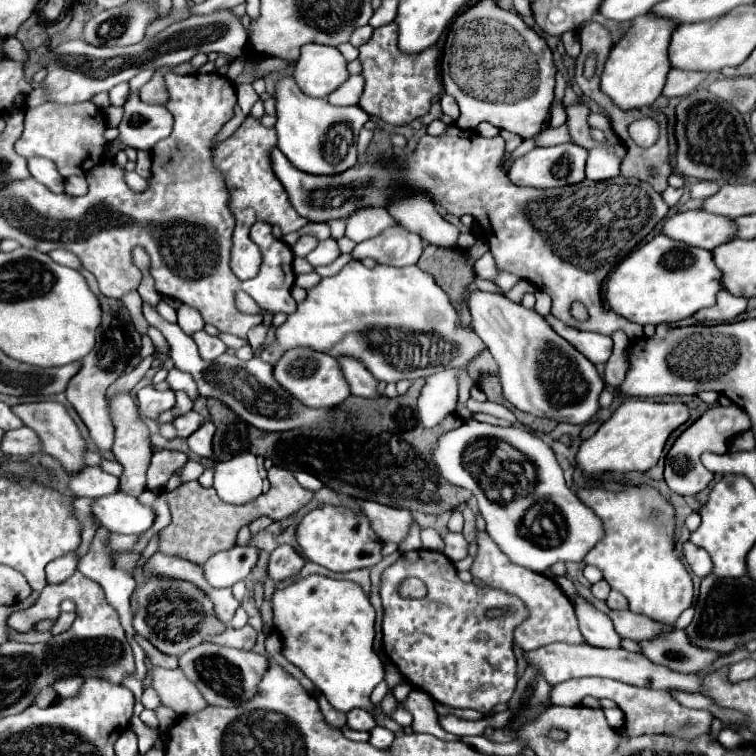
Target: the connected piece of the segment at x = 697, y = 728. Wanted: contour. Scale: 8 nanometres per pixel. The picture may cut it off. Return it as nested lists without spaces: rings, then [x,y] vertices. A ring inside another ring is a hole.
[[[574,679],[574,681],[566,681],[562,685],[556,685],[550,693],[550,699],[554,705],[578,705],[582,703],[585,696],[592,696],[597,699],[612,699],[626,717],[626,729],[630,737],[638,737],[638,735],[652,735],[652,733],[666,733],[672,737],[682,737],[682,739],[690,739],[690,737],[698,737],[710,731],[710,723],[712,723],[712,713],[710,711],[700,711],[700,709],[688,709],[682,707],[670,693],[666,691],[652,691],[652,689],[642,689],[642,687],[634,687],[634,685],[626,685],[622,681],[614,681],[614,679]]]

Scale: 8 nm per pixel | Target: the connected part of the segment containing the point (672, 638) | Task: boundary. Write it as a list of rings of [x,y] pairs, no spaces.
[[[674,629],[662,633],[662,637],[656,637],[654,641],[642,641],[640,647],[650,661],[666,665],[678,673],[706,671],[718,657],[722,657],[718,651],[696,647],[684,631]]]

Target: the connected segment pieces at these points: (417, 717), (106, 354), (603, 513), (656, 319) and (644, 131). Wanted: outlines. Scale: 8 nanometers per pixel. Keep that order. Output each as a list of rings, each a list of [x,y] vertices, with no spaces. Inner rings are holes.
[[[414,689],[408,695],[408,701],[402,705],[414,715],[414,731],[416,733],[430,733],[430,735],[434,735],[438,739],[446,739],[446,741],[458,739],[456,735],[450,735],[440,727],[438,713],[434,711],[434,701],[424,691]]]
[[[98,297],[102,309],[102,321],[96,331],[96,345],[94,349],[82,359],[80,371],[70,379],[66,387],[66,397],[82,417],[84,425],[90,431],[92,441],[98,449],[110,451],[114,441],[114,425],[110,421],[108,403],[106,403],[106,389],[122,375],[130,373],[140,363],[140,333],[134,329],[134,323],[120,303],[120,299],[112,297]]]
[[[626,485],[618,493],[584,487],[576,495],[604,525],[602,541],[588,551],[584,563],[602,569],[610,587],[628,599],[632,613],[666,621],[666,627],[674,625],[680,613],[692,605],[694,593],[692,577],[674,549],[676,509],[650,485]]]
[[[656,235],[652,241],[632,251],[608,275],[604,297],[608,307],[622,317],[640,325],[658,325],[662,321],[682,321],[704,307],[712,307],[716,303],[716,293],[722,289],[722,271],[716,267],[712,251],[690,247],[666,235]]]
[[[644,117],[644,119],[636,119],[630,123],[628,127],[630,137],[634,139],[634,143],[638,147],[652,147],[658,141],[660,135],[660,127],[658,121],[652,117]]]

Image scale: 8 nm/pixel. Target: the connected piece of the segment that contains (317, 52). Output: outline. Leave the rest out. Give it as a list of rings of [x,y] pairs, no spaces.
[[[304,45],[294,67],[294,79],[306,95],[326,97],[348,79],[346,59],[336,47]]]

